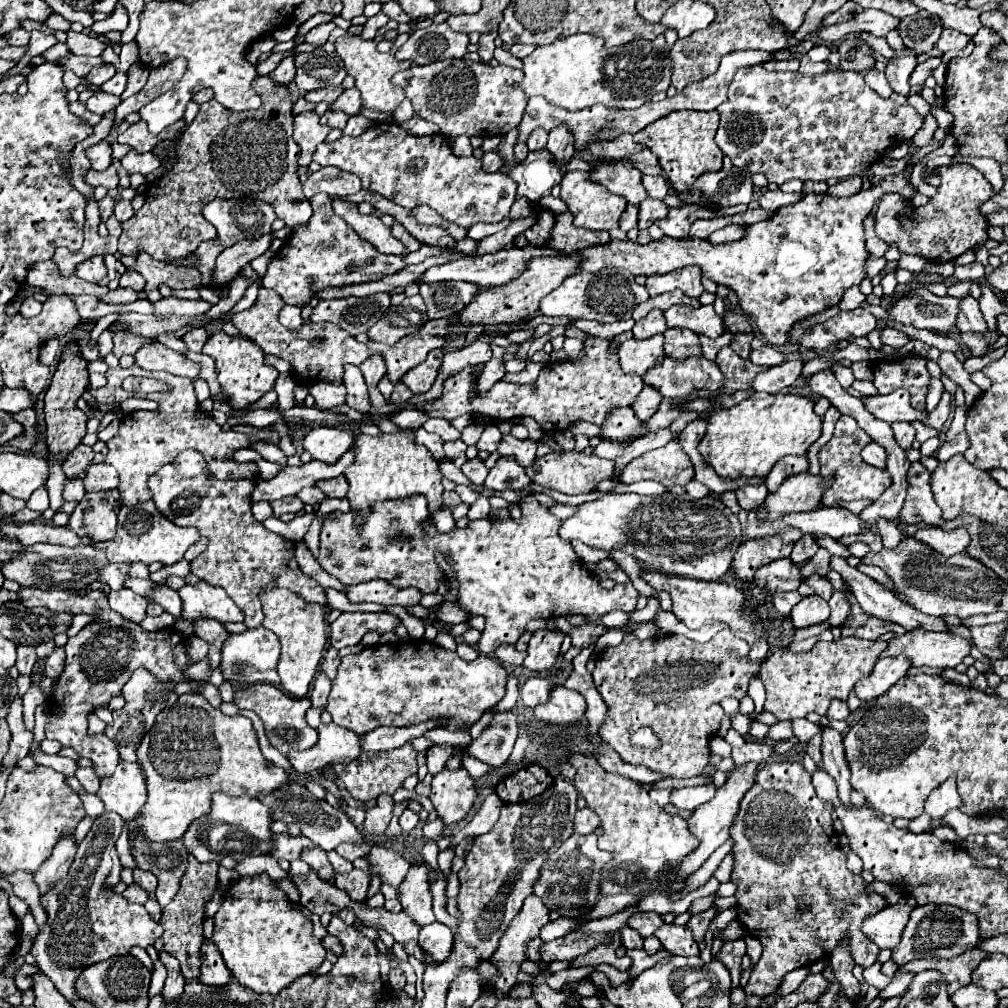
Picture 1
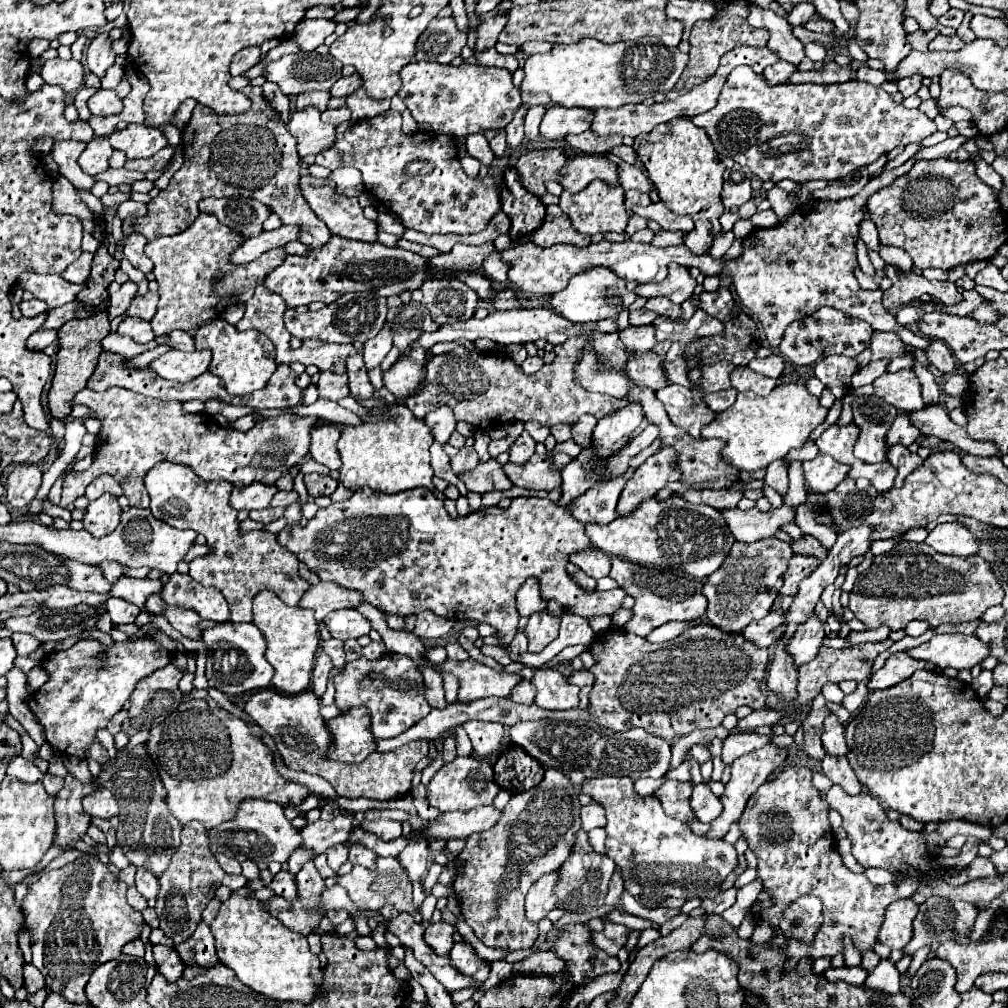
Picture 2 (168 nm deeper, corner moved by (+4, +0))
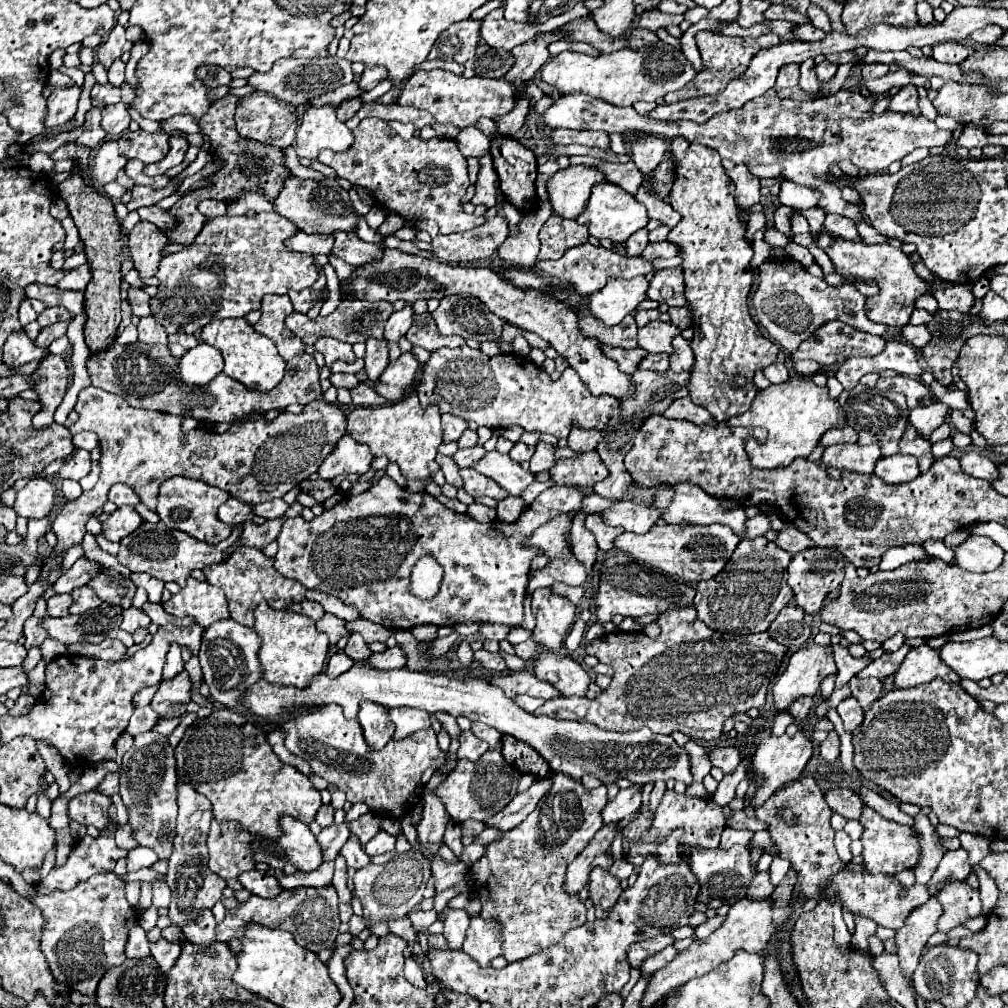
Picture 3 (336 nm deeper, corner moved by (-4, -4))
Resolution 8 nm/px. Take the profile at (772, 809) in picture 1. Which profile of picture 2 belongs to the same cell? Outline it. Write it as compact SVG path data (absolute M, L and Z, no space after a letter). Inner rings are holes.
M790 765L768 779L768 783L760 785L760 789L748 799L740 817L742 837L748 841L748 849L752 849L752 853L758 857L756 873L762 881L762 891L768 891L774 903L762 911L756 911L754 915L772 927L774 935L768 943L776 943L776 947L784 947L784 951L788 951L784 971L792 971L800 959L816 961L820 957L842 953L844 933L852 939L860 953L872 951L886 907L896 899L910 897L918 887L916 879L908 879L908 883L900 881L876 887L864 875L846 869L842 855L836 851L828 811L828 803L824 803L818 789L812 785L812 771L808 767ZM804 893L816 895L824 905L824 923L820 931L816 931L812 945L800 943L798 939L784 939L778 929L782 911Z

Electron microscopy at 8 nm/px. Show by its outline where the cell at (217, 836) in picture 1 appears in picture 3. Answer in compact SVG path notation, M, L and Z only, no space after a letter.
M284 815L280 819L282 837L280 839L266 839L256 841L252 851L256 853L256 861L264 861L274 869L282 869L286 863L292 863L300 871L316 871L322 859L322 849L308 829L308 825Z

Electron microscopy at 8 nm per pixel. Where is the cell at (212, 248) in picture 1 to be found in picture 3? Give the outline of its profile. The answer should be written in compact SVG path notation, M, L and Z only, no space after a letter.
M258 213L252 217L216 217L210 223L204 225L204 229L200 231L200 235L196 237L196 241L190 247L184 247L182 251L174 253L174 255L166 255L160 261L158 267L158 293L150 299L150 307L152 307L152 317L160 323L166 325L166 333L190 333L194 335L196 331L202 329L202 321L194 321L194 311L190 303L186 301L210 301L210 321L216 319L218 315L214 315L218 303L216 297L226 297L226 319L234 319L234 317L244 317L248 311L252 309L260 309L260 301L266 293L276 293L276 295L286 295L290 289L294 291L302 291L306 287L312 287L314 281L318 279L320 271L316 265L316 259L312 255L304 255L304 253L296 253L292 249L288 249L284 245L286 239L290 239L292 235L296 235L298 227L294 223L290 223L288 219L280 217L278 213Z

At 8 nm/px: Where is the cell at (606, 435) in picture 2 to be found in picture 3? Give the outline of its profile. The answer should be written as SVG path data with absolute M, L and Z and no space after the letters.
M596 451L580 453L578 459L560 459L550 469L550 479L556 485L570 485L570 487L592 487L598 481L608 477L606 465L600 461Z

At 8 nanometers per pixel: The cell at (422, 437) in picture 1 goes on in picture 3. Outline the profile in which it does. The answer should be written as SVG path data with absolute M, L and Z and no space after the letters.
M438 455L436 461L438 461L438 465L442 467L442 473L444 473L446 481L448 481L450 485L454 485L454 487L460 489L460 487L462 487L462 479L460 479L460 473L458 473L458 467L456 467L454 459L452 459L452 457L446 457L446 455Z

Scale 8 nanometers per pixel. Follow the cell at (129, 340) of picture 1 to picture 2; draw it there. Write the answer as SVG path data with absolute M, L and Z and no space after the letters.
M126 317L126 319L118 325L116 333L122 335L122 337L124 337L124 335L132 337L136 343L150 343L150 341L156 337L154 331L152 331L152 327L150 327L150 323L144 321L144 319L140 319L140 317Z

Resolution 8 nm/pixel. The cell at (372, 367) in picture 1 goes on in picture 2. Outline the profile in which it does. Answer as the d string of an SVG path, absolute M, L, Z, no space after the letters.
M384 325L384 329L374 337L364 343L364 363L368 369L374 369L382 363L386 353L392 349L392 333L390 327Z

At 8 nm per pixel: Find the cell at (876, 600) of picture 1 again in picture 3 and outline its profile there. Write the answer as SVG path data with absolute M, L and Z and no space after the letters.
M788 523L788 525L778 533L776 543L778 543L778 547L782 547L784 551L788 551L788 553L792 553L792 555L798 553L798 551L804 551L804 549L812 547L812 541L810 541L804 533L800 533L792 523Z

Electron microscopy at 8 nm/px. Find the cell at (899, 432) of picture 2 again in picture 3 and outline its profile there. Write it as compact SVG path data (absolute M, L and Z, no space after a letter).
M934 401L934 403L928 405L928 407L916 407L916 409L910 413L910 423L912 423L924 437L930 437L930 433L946 421L946 415L948 415L948 413L950 413L950 407L948 407L948 405Z

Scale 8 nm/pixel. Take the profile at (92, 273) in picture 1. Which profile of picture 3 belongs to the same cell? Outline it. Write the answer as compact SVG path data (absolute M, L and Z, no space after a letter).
M86 263L86 265L80 265L78 269L66 273L64 279L60 279L56 283L56 287L64 289L64 291L70 291L70 289L72 291L84 291L88 283L90 283L90 265Z

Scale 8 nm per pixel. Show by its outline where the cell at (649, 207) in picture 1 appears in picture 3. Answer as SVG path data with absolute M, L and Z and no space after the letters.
M640 229L636 235L632 235L632 239L626 241L626 255L632 257L632 255L640 255L648 245L648 231L646 229Z

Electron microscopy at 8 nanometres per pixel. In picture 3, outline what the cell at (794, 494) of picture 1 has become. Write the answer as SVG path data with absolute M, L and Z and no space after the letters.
M854 443L854 445L828 447L820 461L828 467L830 475L834 479L838 479L840 471L844 471L844 469L856 471L856 473L872 473L878 459L880 459L880 445L878 443L872 443L868 447Z

